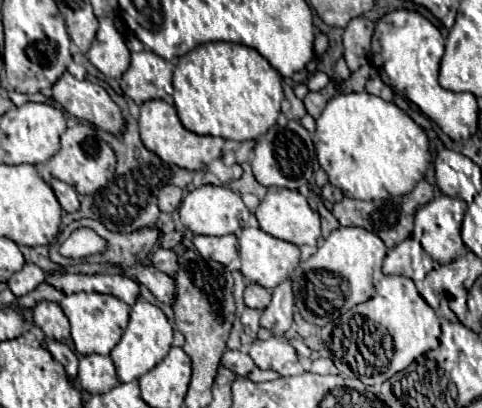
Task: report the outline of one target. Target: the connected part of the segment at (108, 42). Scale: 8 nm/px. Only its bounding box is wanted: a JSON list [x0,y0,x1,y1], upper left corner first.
[87,18,131,80]

